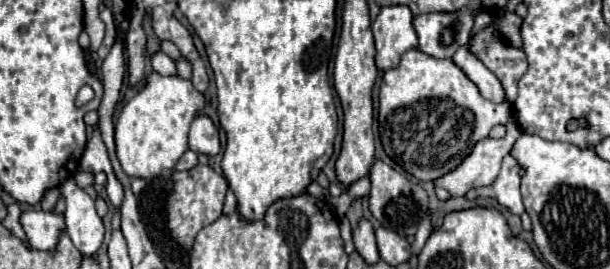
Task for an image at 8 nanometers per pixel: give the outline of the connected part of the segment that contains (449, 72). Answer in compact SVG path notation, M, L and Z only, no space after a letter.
M411 48L401 54L399 66L383 74L379 86L379 116L389 124L391 130L391 148L387 150L389 158L395 160L405 172L417 180L435 180L465 160L473 146L489 136L489 130L497 124L507 124L511 118L509 104L493 104L485 100L477 86L455 66L453 60L437 60L417 48Z

